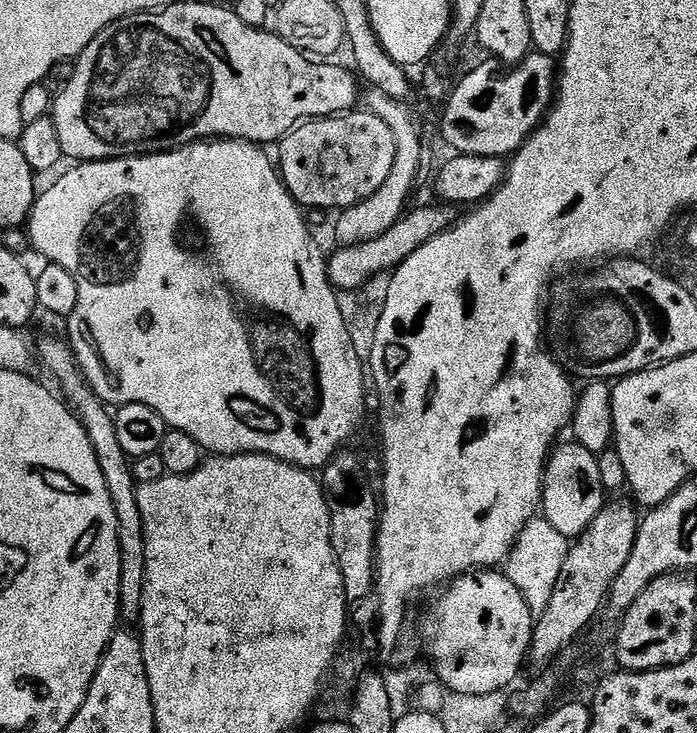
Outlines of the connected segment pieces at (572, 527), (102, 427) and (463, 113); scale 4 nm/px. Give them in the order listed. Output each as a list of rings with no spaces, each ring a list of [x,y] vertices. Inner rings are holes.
[[[575,442],[563,444],[553,447],[544,467],[542,516],[550,522],[550,526],[554,526],[554,530],[558,530],[558,534],[575,538],[588,529],[594,518],[598,518],[606,503],[606,491],[598,470],[597,453]]]
[[[44,336],[38,346],[38,360],[44,368],[60,383],[59,391],[69,408],[75,412],[80,424],[86,430],[90,442],[94,446],[94,454],[98,454],[98,466],[102,466],[102,478],[106,478],[106,490],[110,490],[110,502],[114,502],[114,514],[118,514],[118,550],[122,558],[122,574],[120,575],[120,614],[125,621],[139,621],[142,594],[146,586],[146,530],[142,526],[142,510],[138,510],[138,483],[132,476],[130,457],[118,443],[115,415],[110,411],[98,394],[86,382],[82,370],[72,352],[72,345],[67,339],[56,336]]]
[[[535,50],[511,67],[502,66],[495,58],[485,61],[455,81],[443,105],[440,132],[453,153],[508,158],[519,152],[553,107],[558,64],[553,57]]]

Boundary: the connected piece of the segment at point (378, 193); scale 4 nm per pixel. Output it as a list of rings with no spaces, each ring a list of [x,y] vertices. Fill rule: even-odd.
[[[374,87],[367,89],[366,100],[367,96],[367,111],[382,118],[382,122],[386,122],[386,126],[390,126],[390,130],[394,134],[396,157],[386,182],[382,182],[382,186],[378,186],[378,190],[374,190],[374,194],[370,194],[370,198],[366,198],[361,204],[356,204],[352,208],[343,209],[337,215],[340,217],[336,220],[336,236],[340,239],[339,243],[344,246],[372,240],[375,236],[380,236],[386,230],[390,230],[390,226],[394,226],[400,221],[400,217],[409,207],[408,195],[411,194],[412,187],[416,184],[416,175],[420,172],[420,155],[424,152],[423,146],[420,145],[420,132],[416,129],[416,120],[412,117],[412,112],[407,108],[407,103],[404,100],[395,100],[390,94]]]

